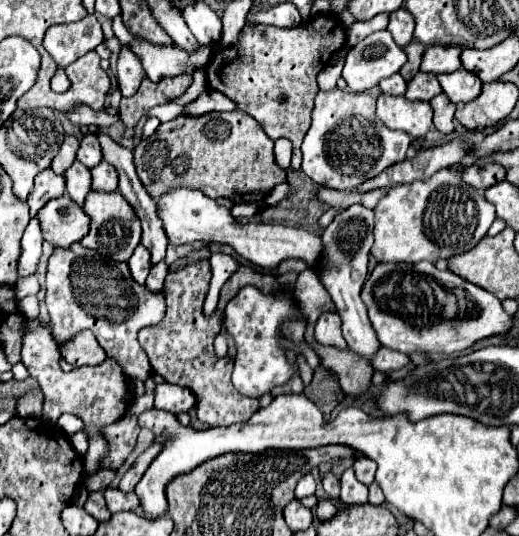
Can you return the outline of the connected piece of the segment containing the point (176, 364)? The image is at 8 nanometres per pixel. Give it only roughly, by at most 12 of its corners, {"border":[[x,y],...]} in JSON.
{"border":[[210,265],[168,273],[166,315],[138,341],[152,371],[196,395],[206,425],[246,421],[258,399],[214,355],[224,301],[202,313]]}

